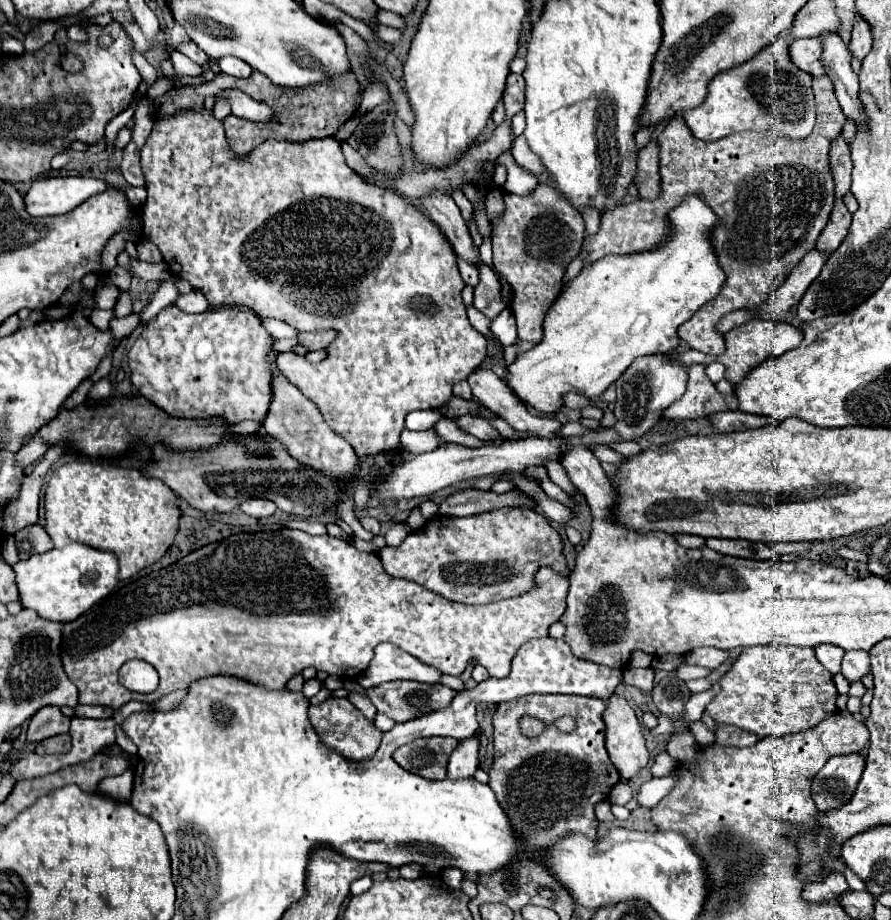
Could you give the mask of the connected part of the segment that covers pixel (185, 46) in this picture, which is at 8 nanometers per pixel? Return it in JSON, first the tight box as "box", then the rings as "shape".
{"box":[174,41,208,65],"shape":[[[184,41],[180,45],[174,45],[174,49],[180,51],[180,53],[184,53],[186,57],[190,57],[192,61],[196,61],[200,65],[204,65],[204,59],[208,59],[208,55],[196,43],[192,43],[192,41]]]}

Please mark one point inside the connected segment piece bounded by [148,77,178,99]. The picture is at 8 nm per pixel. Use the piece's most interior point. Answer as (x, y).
(163, 85)

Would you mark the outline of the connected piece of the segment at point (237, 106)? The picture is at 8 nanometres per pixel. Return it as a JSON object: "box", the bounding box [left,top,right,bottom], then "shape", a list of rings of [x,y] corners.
{"box":[220,89,274,121],"shape":[[[226,89],[220,93],[220,97],[228,97],[232,103],[232,115],[248,119],[248,121],[274,121],[274,109],[270,109],[268,105],[252,99],[250,95],[246,95],[244,91],[234,91],[234,89]]]}

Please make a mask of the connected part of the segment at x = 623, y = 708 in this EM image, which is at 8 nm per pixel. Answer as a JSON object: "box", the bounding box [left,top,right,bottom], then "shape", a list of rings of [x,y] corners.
{"box":[604,695,648,779],"shape":[[[612,695],[608,699],[604,725],[606,749],[614,767],[620,771],[622,779],[634,777],[642,767],[648,765],[648,751],[636,713],[624,697]]]}

